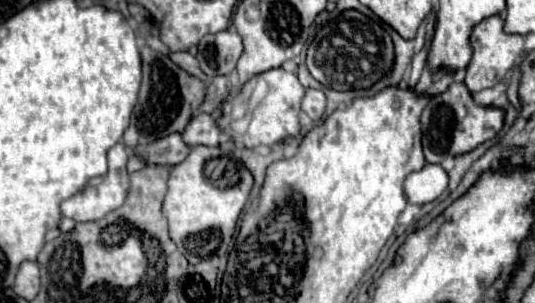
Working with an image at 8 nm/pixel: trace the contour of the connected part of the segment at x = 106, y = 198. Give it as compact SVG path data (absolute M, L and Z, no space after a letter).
M117 144L109 150L109 172L105 176L99 176L99 178L93 178L83 192L77 192L75 196L67 198L61 202L61 214L65 218L71 218L75 222L93 222L93 220L99 220L101 216L105 216L107 212L119 208L123 202L125 202L125 196L127 196L127 190L129 190L129 176L127 176L127 148L123 144Z

